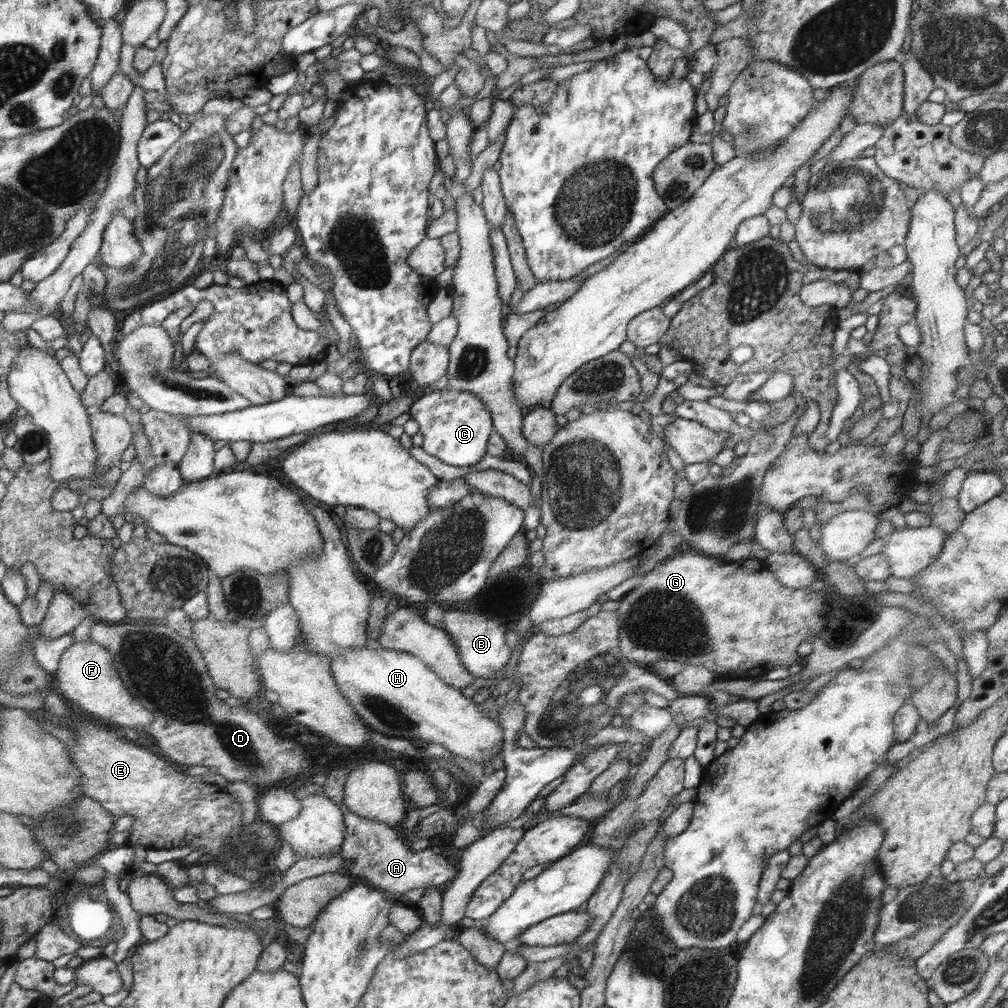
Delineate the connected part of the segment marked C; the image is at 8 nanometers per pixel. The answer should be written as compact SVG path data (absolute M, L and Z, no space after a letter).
M444 389L443 391L434 390L422 395L411 406L409 413L411 418L420 425L420 431L424 437L422 450L426 453L435 456L442 462L450 466L456 467L471 467L483 461L488 447L488 440L493 431L492 415L486 404L478 399L476 395L466 393L466 391L456 391L454 389Z

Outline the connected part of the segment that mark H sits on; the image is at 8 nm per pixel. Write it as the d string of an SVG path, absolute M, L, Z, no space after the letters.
M369 647L349 650L330 660L333 677L345 693L354 710L366 718L366 724L376 732L386 736L398 736L406 740L422 740L428 744L440 744L454 755L462 756L470 762L487 762L503 747L503 730L493 716L483 716L478 705L467 698L456 687L446 684L420 658L400 650Z

